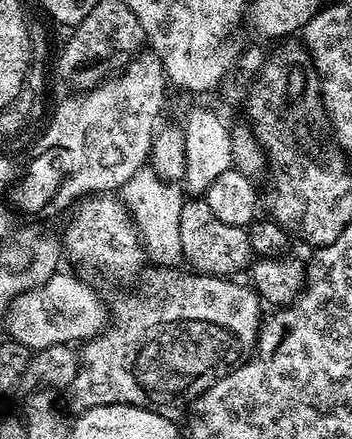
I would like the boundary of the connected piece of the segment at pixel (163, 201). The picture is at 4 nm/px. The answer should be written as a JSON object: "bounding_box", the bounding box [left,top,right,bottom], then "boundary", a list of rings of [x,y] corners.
{"bounding_box":[120,169,184,265],"boundary":[[[143,169],[135,173],[120,190],[120,198],[126,205],[134,225],[138,229],[138,237],[142,241],[143,247],[151,264],[166,263],[162,265],[174,265],[170,263],[179,262],[182,259],[182,250],[180,249],[180,209],[184,202],[184,195],[173,182],[166,182],[159,177],[152,169]]]}

